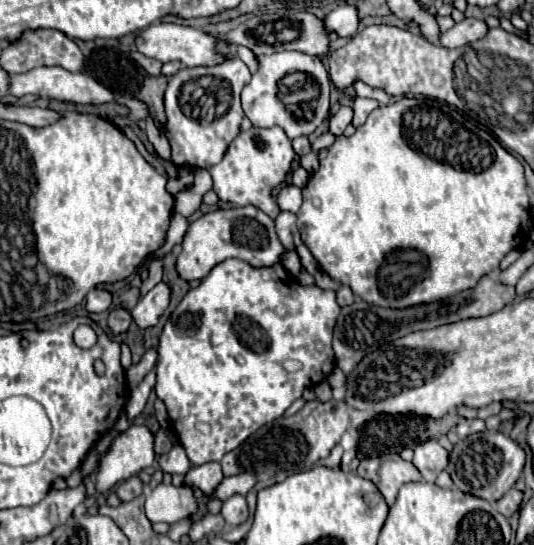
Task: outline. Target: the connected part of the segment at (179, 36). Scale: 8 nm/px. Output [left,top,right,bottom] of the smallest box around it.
[135,22,221,66]

